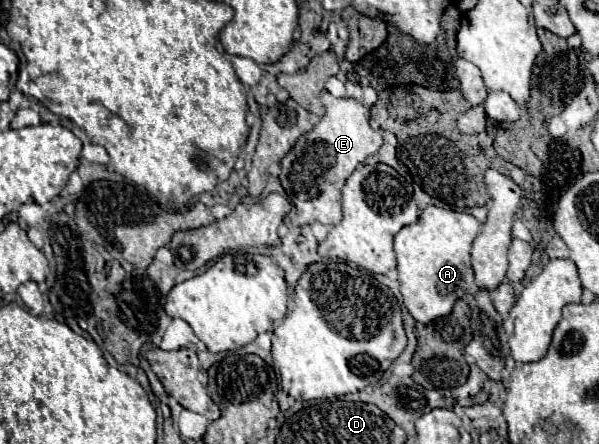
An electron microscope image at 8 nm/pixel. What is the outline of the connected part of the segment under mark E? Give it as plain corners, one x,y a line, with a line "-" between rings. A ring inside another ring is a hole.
322,91
320,99
326,107
324,117
310,133
302,135
290,153
282,159
280,183
298,211
300,225
314,221
324,225
338,225
342,221
340,189
352,171
364,165
360,163
368,155
374,155
382,145
382,135
370,127
370,113
360,101
352,97
336,99
328,91

